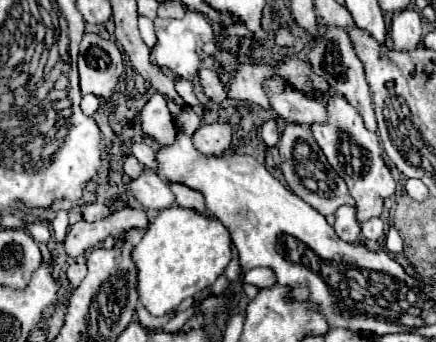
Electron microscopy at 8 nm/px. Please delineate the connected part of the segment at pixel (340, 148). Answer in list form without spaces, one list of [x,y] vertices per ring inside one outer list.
[[[340,94],[328,96],[326,122],[312,124],[312,134],[320,144],[322,152],[326,154],[328,162],[332,164],[332,168],[344,178],[350,194],[354,196],[358,220],[364,222],[372,216],[380,216],[382,202],[386,196],[394,192],[396,182],[386,166],[378,134],[370,132],[366,124],[362,124],[362,116],[358,116],[358,110]]]

